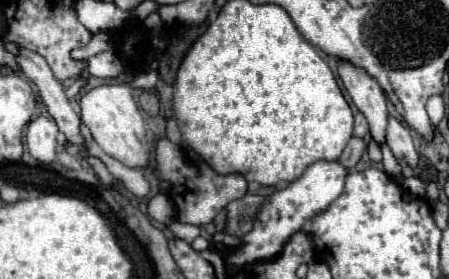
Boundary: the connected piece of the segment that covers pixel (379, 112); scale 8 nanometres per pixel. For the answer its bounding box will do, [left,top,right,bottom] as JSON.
[338,62,390,146]

